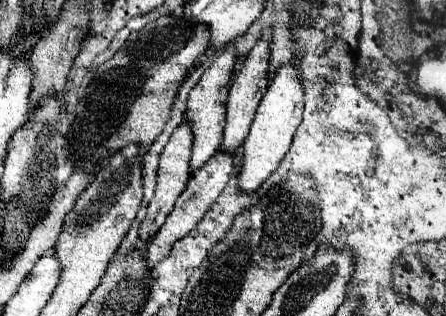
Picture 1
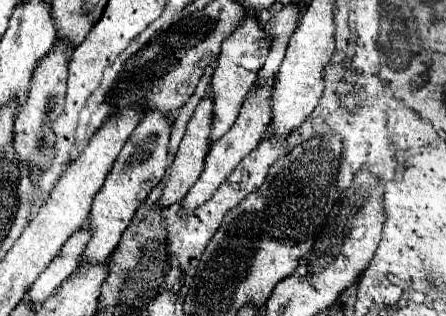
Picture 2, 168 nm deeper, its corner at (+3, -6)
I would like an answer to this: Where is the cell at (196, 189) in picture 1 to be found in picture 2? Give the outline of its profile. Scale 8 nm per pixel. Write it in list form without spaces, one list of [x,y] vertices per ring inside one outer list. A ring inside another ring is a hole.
[[[272,77],[264,87],[260,87],[260,91],[250,91],[250,93],[248,93],[244,105],[242,105],[242,109],[240,109],[240,115],[238,115],[236,123],[232,125],[232,129],[212,145],[212,149],[210,149],[210,153],[208,153],[208,157],[206,157],[206,165],[204,165],[202,175],[200,175],[198,181],[192,185],[192,189],[188,191],[188,195],[184,197],[184,209],[192,211],[192,209],[196,209],[200,203],[208,201],[208,199],[214,195],[214,191],[220,187],[220,183],[234,171],[234,167],[236,167],[248,153],[252,153],[254,147],[260,143],[260,139],[266,135],[266,131],[268,131],[268,119],[272,119],[272,115],[270,115],[272,109],[268,107],[268,99],[272,97],[272,85],[274,85],[274,83],[276,83],[276,77]]]

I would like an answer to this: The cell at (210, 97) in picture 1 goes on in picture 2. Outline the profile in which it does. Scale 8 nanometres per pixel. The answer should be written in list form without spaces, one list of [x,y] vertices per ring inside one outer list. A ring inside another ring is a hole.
[[[246,15],[246,19],[236,27],[236,31],[228,39],[224,39],[222,53],[218,57],[216,71],[210,81],[210,91],[214,97],[214,123],[212,123],[212,135],[210,135],[212,141],[220,139],[234,125],[234,121],[240,113],[240,107],[244,103],[244,97],[252,91],[252,87],[258,79],[258,71],[264,65],[270,43],[272,43],[272,37],[264,33],[256,15],[254,17]]]

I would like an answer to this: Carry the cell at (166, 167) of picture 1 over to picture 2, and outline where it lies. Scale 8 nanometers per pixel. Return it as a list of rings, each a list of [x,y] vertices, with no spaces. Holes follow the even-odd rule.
[[[206,95],[202,99],[202,103],[196,107],[192,119],[188,121],[188,127],[186,127],[186,133],[184,133],[184,139],[178,147],[178,153],[174,157],[174,163],[170,167],[170,175],[168,175],[168,183],[164,185],[164,191],[162,191],[162,197],[160,197],[160,205],[162,207],[170,207],[172,203],[180,201],[188,189],[196,183],[196,179],[200,177],[202,169],[204,169],[204,159],[210,151],[210,143],[208,143],[208,131],[212,129],[212,97]]]

